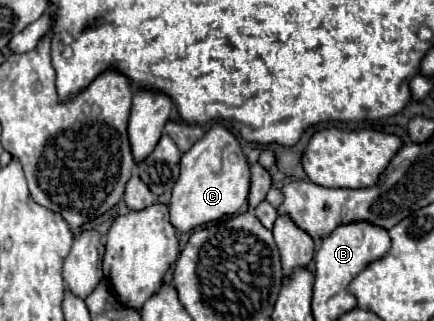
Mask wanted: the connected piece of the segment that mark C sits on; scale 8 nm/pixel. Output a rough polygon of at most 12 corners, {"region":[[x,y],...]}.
{"region":[[215,124],[181,156],[173,228],[239,212],[249,164]]}

